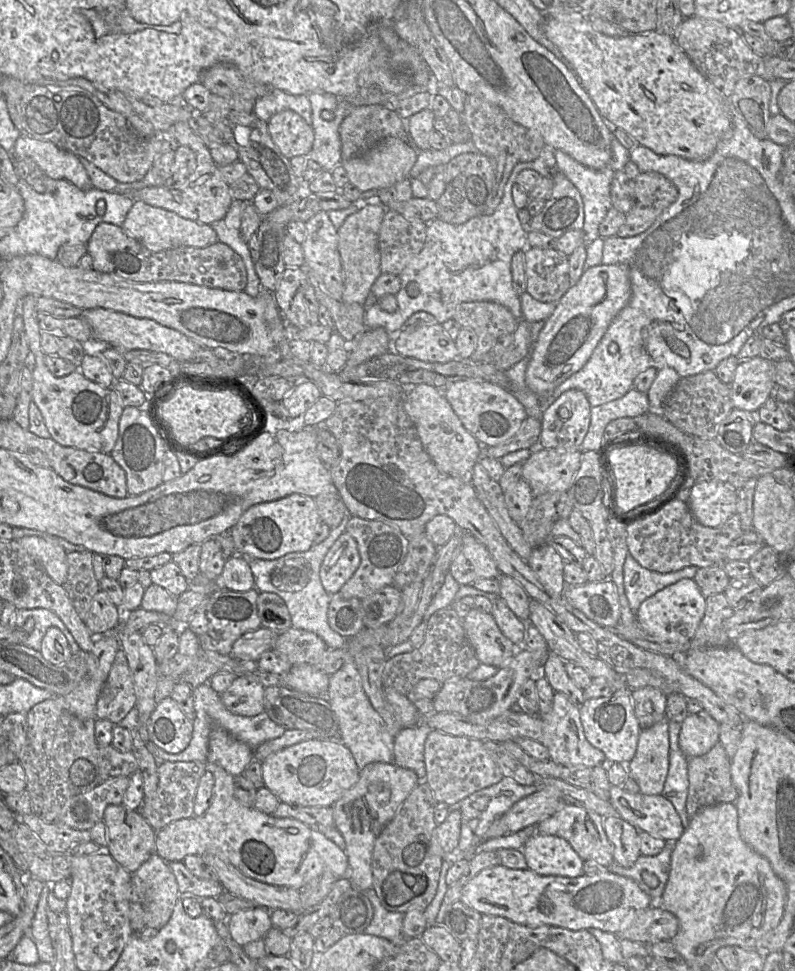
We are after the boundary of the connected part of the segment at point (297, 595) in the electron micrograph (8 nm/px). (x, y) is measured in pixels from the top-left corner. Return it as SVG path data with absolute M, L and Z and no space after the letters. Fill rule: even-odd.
M346 516L342 523L331 528L328 537L320 544L314 544L305 552L293 552L275 560L250 559L255 589L259 592L269 592L281 597L291 616L292 627L307 630L318 635L327 645L328 649L340 649L345 647L349 639L344 638L331 629L327 619L328 606L331 595L324 589L320 580L320 567L328 550L345 532L348 518Z

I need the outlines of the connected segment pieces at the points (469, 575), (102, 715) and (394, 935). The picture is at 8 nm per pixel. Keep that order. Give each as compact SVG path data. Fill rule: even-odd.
M462 532L461 550L449 573L460 585L471 585L480 578L497 579L501 575L487 548L468 532Z
M119 649L98 698L96 717L117 725L136 707L136 701L132 673L125 653Z
M373 889L363 890L363 893L371 901L374 910L373 919L363 933L382 937L394 945L400 945L407 938L402 931L405 913L386 910Z

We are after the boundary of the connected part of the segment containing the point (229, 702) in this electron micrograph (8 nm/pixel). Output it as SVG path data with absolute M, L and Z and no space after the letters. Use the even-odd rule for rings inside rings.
M245 676L237 678L220 694L225 707L234 714L253 717L264 712L265 687Z

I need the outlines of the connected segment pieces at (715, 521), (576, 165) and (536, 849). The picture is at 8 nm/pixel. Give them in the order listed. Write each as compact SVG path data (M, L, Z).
M717 480L695 482L690 489L687 506L696 522L717 528L737 513L736 491Z
M612 136L611 143L611 159L607 166L602 169L595 170L588 168L561 150L555 151L555 159L557 171L560 171L565 177L573 183L580 192L584 206L584 225L582 231L584 233L584 244L588 245L592 241L601 238L598 228L605 218L607 212L612 208L610 186L614 173L622 170L625 164L630 161L630 150L626 149L615 137Z
M536 833L525 842L521 851L525 856L527 869L539 875L575 878L584 874L584 861L566 840L558 836Z

